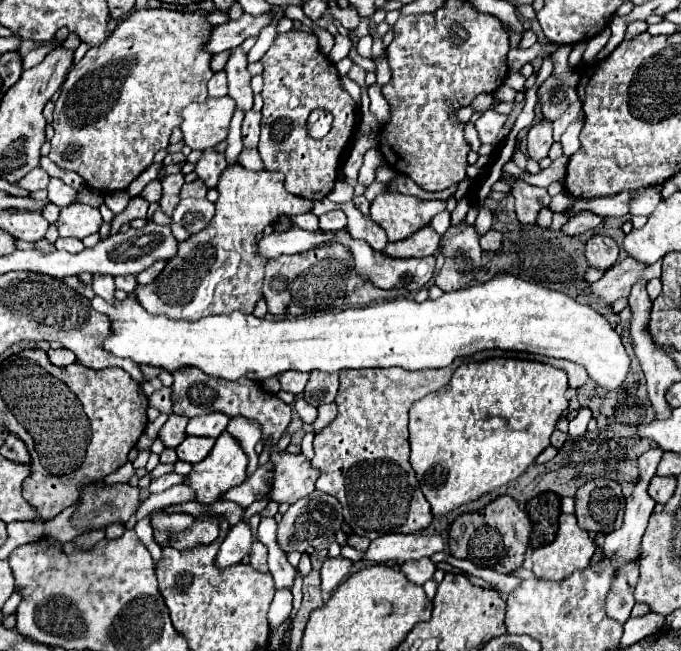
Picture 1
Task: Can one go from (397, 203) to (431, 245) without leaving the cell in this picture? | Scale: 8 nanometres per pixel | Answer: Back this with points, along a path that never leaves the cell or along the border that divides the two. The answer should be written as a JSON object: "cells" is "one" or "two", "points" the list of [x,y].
{"cells":"two","points":[[389,243],[405,240],[406,238],[412,236],[412,234],[418,232],[418,230],[421,230],[422,228],[425,228],[426,226],[430,225]]}

